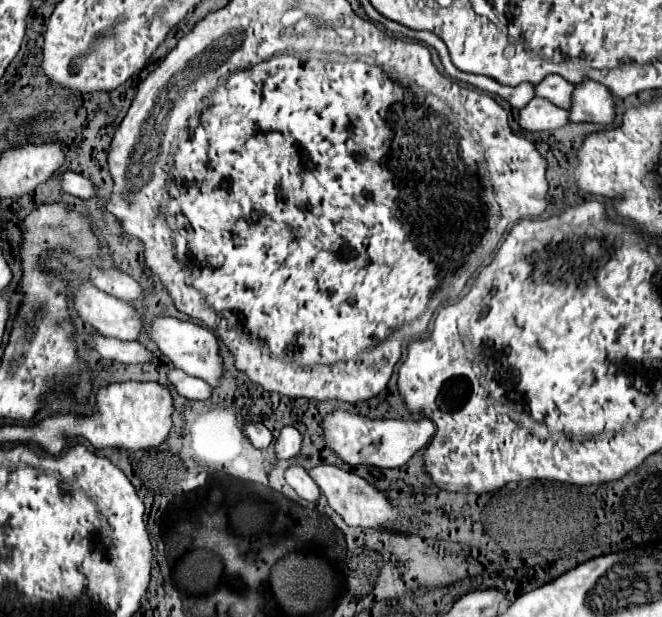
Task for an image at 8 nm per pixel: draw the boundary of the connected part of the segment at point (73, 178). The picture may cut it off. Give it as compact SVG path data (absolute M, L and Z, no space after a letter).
M63 172L61 174L61 190L63 192L69 192L73 196L79 196L79 198L91 198L95 196L95 182L81 176L81 174L75 174L75 172Z

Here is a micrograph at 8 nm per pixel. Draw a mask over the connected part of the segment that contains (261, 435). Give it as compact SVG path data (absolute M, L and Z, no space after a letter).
M245 424L243 432L251 440L251 444L259 450L265 450L273 442L273 434L263 424Z

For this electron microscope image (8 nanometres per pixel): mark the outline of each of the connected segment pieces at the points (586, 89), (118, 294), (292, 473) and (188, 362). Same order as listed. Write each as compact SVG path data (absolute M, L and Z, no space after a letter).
M585 80L575 86L573 106L569 110L571 122L595 122L595 124L611 124L615 120L615 100L607 86Z
M93 268L91 282L99 290L103 290L119 300L125 300L125 302L139 302L143 298L143 288L139 286L139 282L135 282L131 276L123 274L121 270Z
M291 466L287 472L285 472L285 480L287 484L307 502L317 502L319 496L321 496L321 490L317 488L317 484L311 480L311 476L307 474L305 468L301 466Z
M161 316L149 324L147 334L151 336L153 344L175 364L175 368L181 368L183 372L187 372L191 376L203 378L213 388L219 386L219 380L223 376L223 360L219 354L219 340L215 338L215 334L211 330L197 326L193 322L183 322L177 318Z

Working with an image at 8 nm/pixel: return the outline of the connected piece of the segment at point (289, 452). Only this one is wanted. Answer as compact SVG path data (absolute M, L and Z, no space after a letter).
M285 426L281 428L277 440L275 440L275 452L277 452L277 458L293 458L299 454L301 450L301 434L293 428L293 426Z

